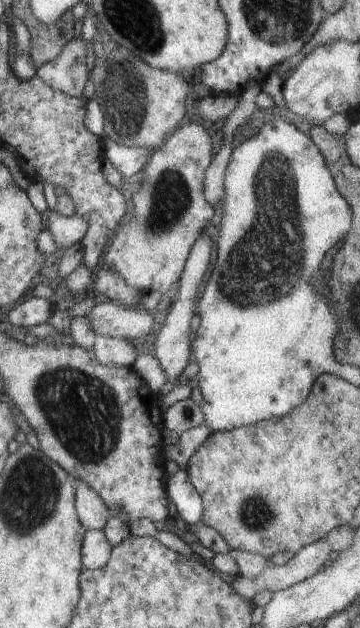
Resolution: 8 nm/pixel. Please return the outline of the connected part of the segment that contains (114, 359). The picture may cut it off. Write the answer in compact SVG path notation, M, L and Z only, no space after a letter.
M96 335L92 351L100 364L131 368L137 357L134 350L133 343L128 340Z

